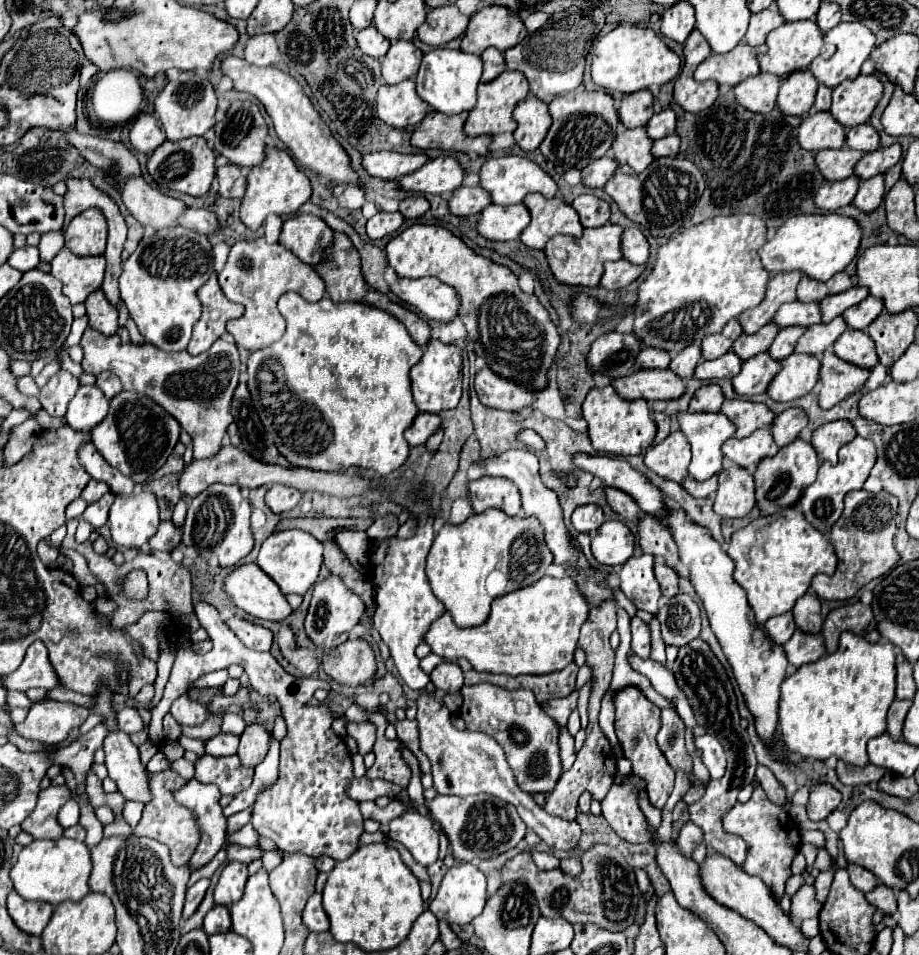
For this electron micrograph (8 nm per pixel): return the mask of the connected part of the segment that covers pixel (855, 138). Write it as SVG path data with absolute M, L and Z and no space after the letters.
M864 123L864 125L848 129L846 145L852 149L862 149L862 151L870 153L870 151L876 151L880 147L880 135L870 123Z

